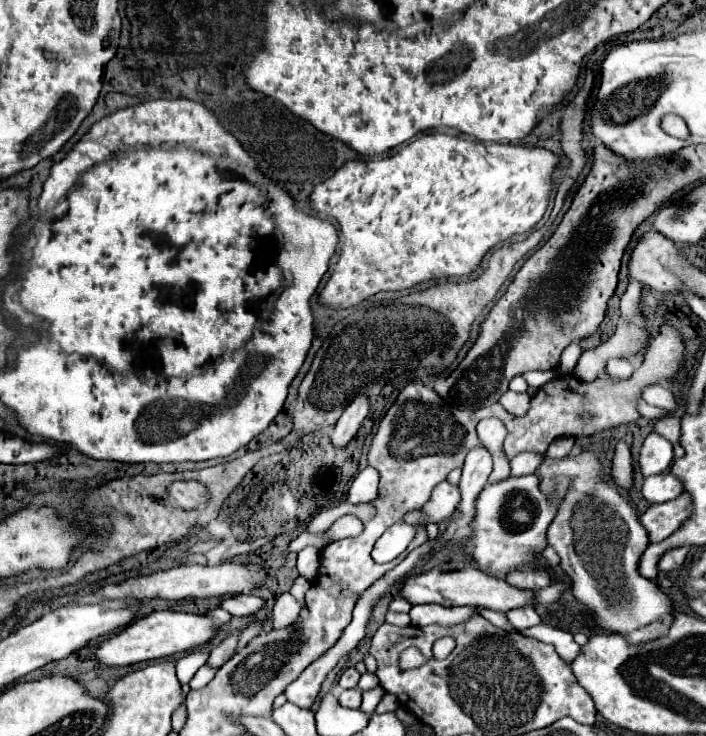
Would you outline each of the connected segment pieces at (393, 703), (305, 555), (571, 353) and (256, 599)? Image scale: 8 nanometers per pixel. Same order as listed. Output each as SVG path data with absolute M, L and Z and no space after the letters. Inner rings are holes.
M386 694L384 698L382 698L382 702L378 704L378 708L376 708L376 712L380 714L380 712L394 712L396 708L400 706L400 702L398 702L398 698L394 696L394 694Z
M304 548L304 550L298 554L298 572L300 572L300 576L306 578L308 582L312 582L312 578L316 578L318 556L320 556L320 552L318 552L318 550L310 550L310 548Z
M574 341L568 345L561 354L558 364L558 370L562 373L569 372L574 369L577 364L578 358L582 354L582 349L579 341Z
M230 596L220 604L232 616L254 616L264 608L264 600L260 596Z

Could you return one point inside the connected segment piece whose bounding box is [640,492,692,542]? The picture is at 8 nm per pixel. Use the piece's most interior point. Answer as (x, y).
(664, 519)

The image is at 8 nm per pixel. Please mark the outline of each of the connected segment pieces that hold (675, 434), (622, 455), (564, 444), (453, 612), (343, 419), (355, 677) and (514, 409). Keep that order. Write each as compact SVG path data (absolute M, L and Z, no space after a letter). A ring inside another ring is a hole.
M670 414L654 422L654 430L668 438L672 444L680 444L680 418Z
M620 440L616 444L616 452L612 458L612 470L610 470L610 480L624 490L630 490L634 484L634 466L632 466L632 452L630 446Z
M564 436L564 438L554 440L548 446L548 450L544 452L544 458L564 458L564 456L568 456L572 446L574 446L574 442L576 442L576 438L572 438L572 436Z
M420 604L420 606L412 606L412 610L408 612L412 618L414 626L456 626L456 624L464 624L468 618L476 616L478 610L468 608L468 606L460 606L460 608L444 608L444 606L436 606L436 604Z
M358 394L350 402L350 406L344 410L344 414L340 416L340 420L336 422L336 428L334 428L332 436L330 436L332 446L336 446L336 448L348 446L348 442L356 436L362 420L368 416L368 408L370 408L368 398L362 396L362 394Z
M348 668L344 670L344 674L340 676L340 686L342 688L358 688L358 680L360 680L360 672L356 668Z
M506 392L502 398L500 398L500 404L512 412L514 416L524 416L528 406L530 406L530 396L528 394L516 394L516 392Z

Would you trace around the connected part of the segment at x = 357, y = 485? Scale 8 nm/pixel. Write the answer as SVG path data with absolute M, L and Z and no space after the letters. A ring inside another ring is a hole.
M366 466L352 482L352 488L348 492L348 502L350 504L360 504L360 502L372 502L378 498L378 482L380 474L376 468ZM360 494L360 496L358 496ZM362 498L362 500L358 500Z

